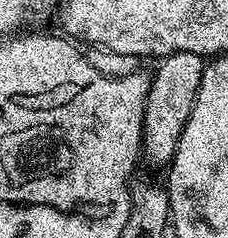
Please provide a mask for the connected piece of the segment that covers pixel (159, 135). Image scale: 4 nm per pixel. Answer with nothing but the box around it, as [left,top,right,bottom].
[141,52,206,169]

